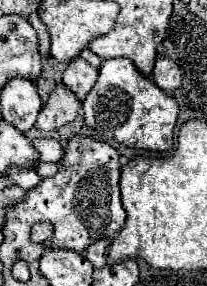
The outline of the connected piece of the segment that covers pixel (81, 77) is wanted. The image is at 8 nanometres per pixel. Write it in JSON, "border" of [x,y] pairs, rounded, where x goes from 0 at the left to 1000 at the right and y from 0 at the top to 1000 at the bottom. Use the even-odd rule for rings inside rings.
{"border":[[[357,203],[357,210],[329,224],[300,287],[309,287],[348,322],[367,322],[367,336],[396,350],[396,343],[435,322],[435,308],[454,301],[464,273],[473,273],[473,245],[464,245],[454,231],[435,231],[435,224],[425,224],[415,210],[396,210],[396,203]]]}

